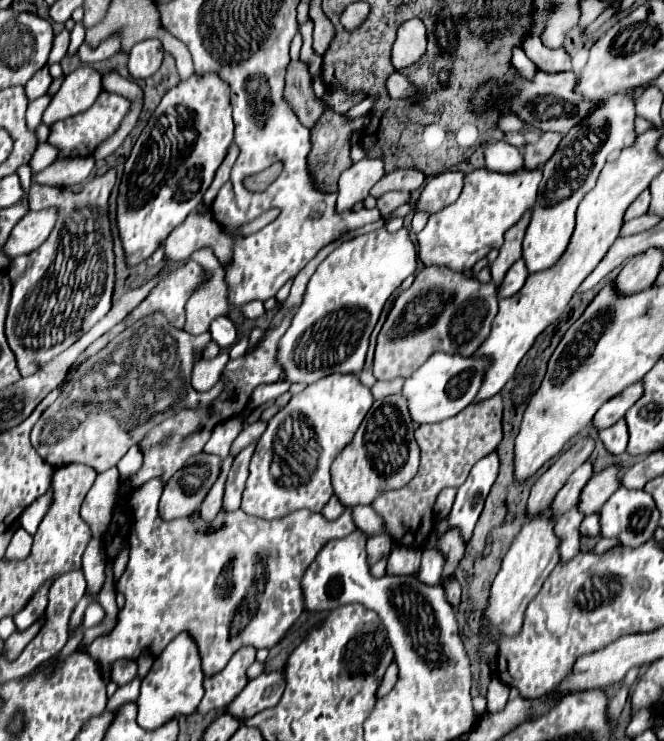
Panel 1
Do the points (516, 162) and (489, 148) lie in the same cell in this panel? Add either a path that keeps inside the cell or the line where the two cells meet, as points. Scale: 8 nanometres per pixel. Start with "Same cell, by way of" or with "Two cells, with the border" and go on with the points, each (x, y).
Same cell, by way of (503, 159)

